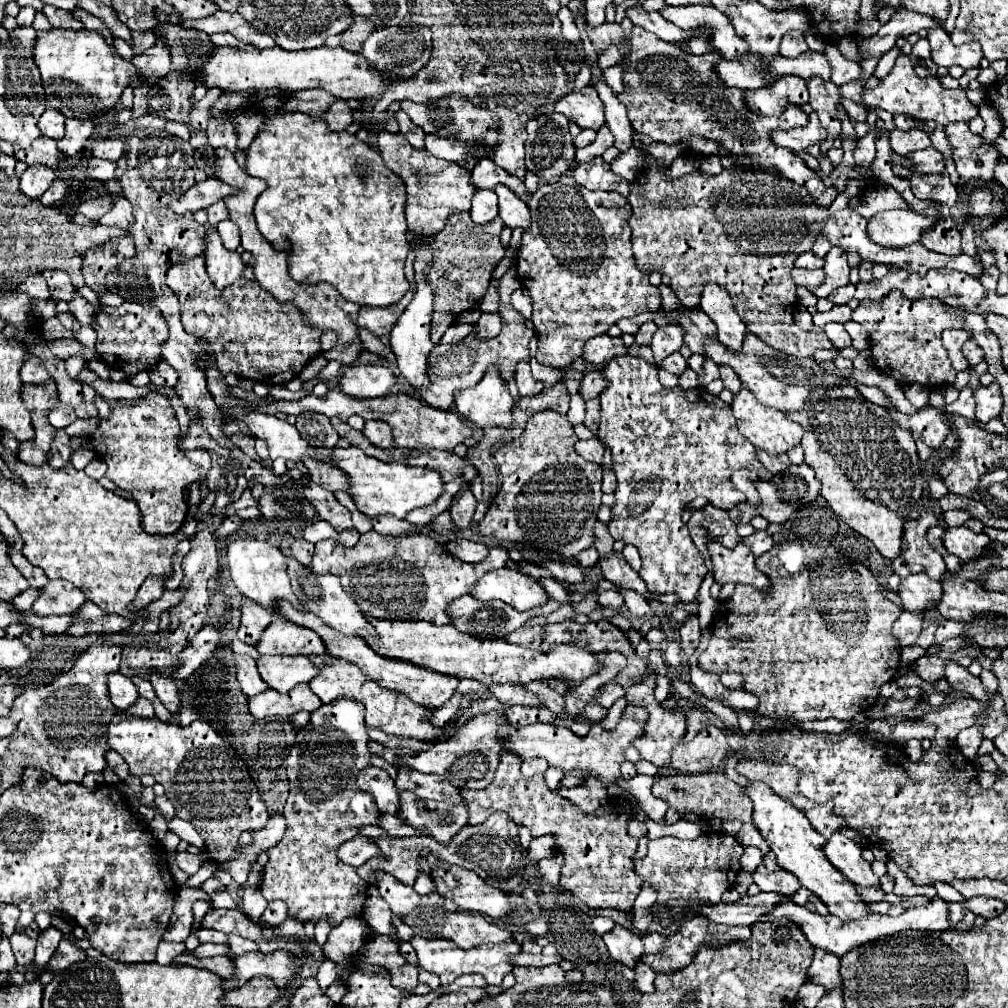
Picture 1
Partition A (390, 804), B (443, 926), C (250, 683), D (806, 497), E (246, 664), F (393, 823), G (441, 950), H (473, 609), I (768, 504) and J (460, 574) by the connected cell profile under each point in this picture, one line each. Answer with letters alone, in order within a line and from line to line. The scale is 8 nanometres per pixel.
A
B
C E
D I
F
G
H
J

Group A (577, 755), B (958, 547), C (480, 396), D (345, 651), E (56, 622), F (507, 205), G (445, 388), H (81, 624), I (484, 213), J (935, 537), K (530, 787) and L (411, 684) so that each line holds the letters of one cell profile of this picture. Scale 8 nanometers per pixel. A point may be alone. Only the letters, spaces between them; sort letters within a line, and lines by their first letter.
A
B
C
D L
E
F
G
H
I
J
K

